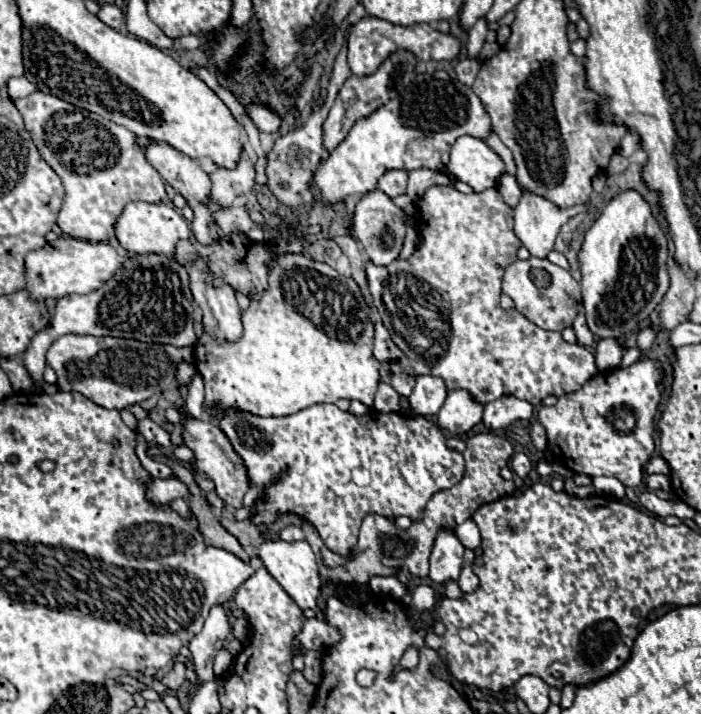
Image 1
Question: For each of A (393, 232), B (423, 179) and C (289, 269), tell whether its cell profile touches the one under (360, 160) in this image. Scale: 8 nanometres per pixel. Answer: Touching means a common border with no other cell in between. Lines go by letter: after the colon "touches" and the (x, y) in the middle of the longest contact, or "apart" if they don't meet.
A: touches (367, 192)
B: touches (427, 169)
C: apart

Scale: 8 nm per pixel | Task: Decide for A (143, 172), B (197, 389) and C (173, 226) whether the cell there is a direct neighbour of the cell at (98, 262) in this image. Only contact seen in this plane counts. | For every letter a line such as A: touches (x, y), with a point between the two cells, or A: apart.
A: touches (85, 239)
B: apart
C: touches (121, 249)

